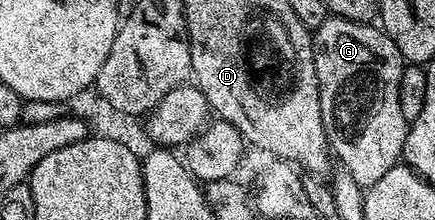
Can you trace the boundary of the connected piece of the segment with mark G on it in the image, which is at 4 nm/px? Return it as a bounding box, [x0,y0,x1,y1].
[313,16,408,187]

